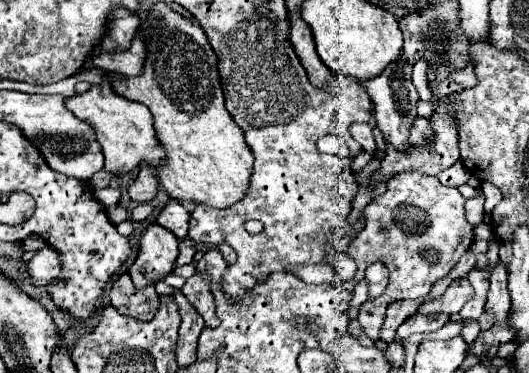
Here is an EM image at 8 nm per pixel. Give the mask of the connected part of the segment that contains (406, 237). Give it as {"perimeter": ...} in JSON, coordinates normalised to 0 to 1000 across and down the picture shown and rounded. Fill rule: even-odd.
{"perimeter":[[[756,461],[749,472],[741,472],[730,488],[730,515],[722,525],[711,525],[692,558],[688,558],[688,584],[692,584],[692,606],[688,617],[662,649],[658,660],[658,681],[669,692],[677,724],[669,735],[665,751],[684,751],[688,745],[688,724],[699,702],[718,697],[733,713],[737,724],[737,756],[726,777],[726,788],[718,788],[715,804],[699,804],[688,810],[681,836],[677,836],[677,863],[688,879],[688,890],[715,917],[718,912],[718,874],[726,863],[726,826],[737,810],[749,804],[764,804],[764,799],[805,799],[813,772],[820,767],[824,751],[836,751],[851,735],[851,724],[866,708],[870,686],[888,665],[892,643],[896,643],[896,606],[881,590],[877,574],[877,531],[862,504],[843,504],[828,488],[828,477],[820,472],[805,472],[794,461]]]}

